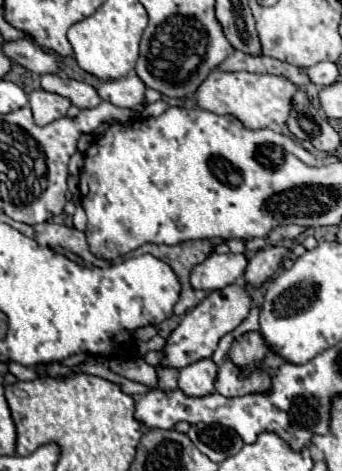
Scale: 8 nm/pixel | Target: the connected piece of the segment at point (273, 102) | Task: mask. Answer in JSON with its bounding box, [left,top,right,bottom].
[195,71,297,129]

